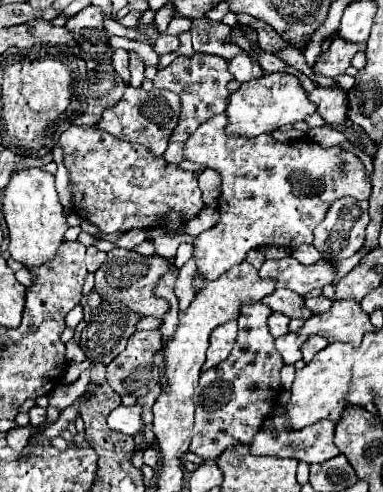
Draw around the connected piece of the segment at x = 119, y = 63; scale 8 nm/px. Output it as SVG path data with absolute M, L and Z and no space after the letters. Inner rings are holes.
M116 49L114 55L112 55L112 67L114 67L116 73L124 79L124 83L130 81L130 71L128 71L128 51Z

